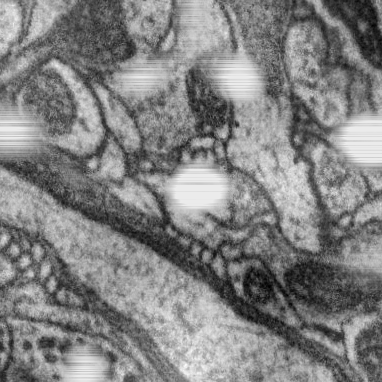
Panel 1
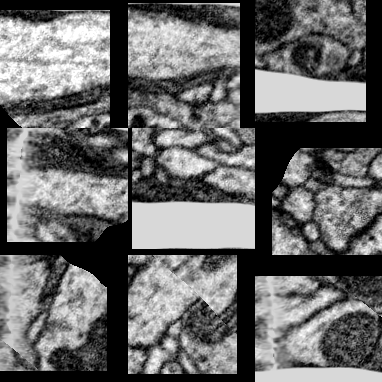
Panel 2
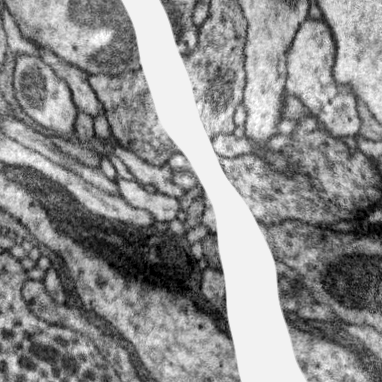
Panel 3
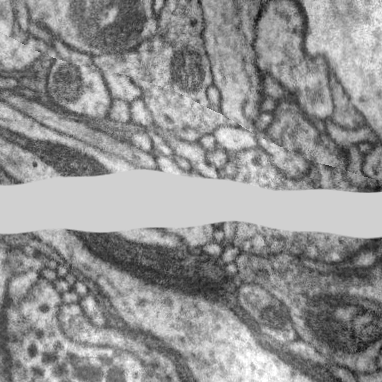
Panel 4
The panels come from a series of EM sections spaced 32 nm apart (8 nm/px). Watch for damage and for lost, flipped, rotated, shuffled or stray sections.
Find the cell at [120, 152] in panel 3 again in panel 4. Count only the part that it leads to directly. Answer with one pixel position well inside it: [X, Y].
[194, 153]

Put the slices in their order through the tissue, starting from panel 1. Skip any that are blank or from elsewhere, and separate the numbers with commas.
1, 2, 4, 3

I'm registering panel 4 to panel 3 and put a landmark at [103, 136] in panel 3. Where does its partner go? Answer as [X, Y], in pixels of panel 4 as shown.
[139, 115]

